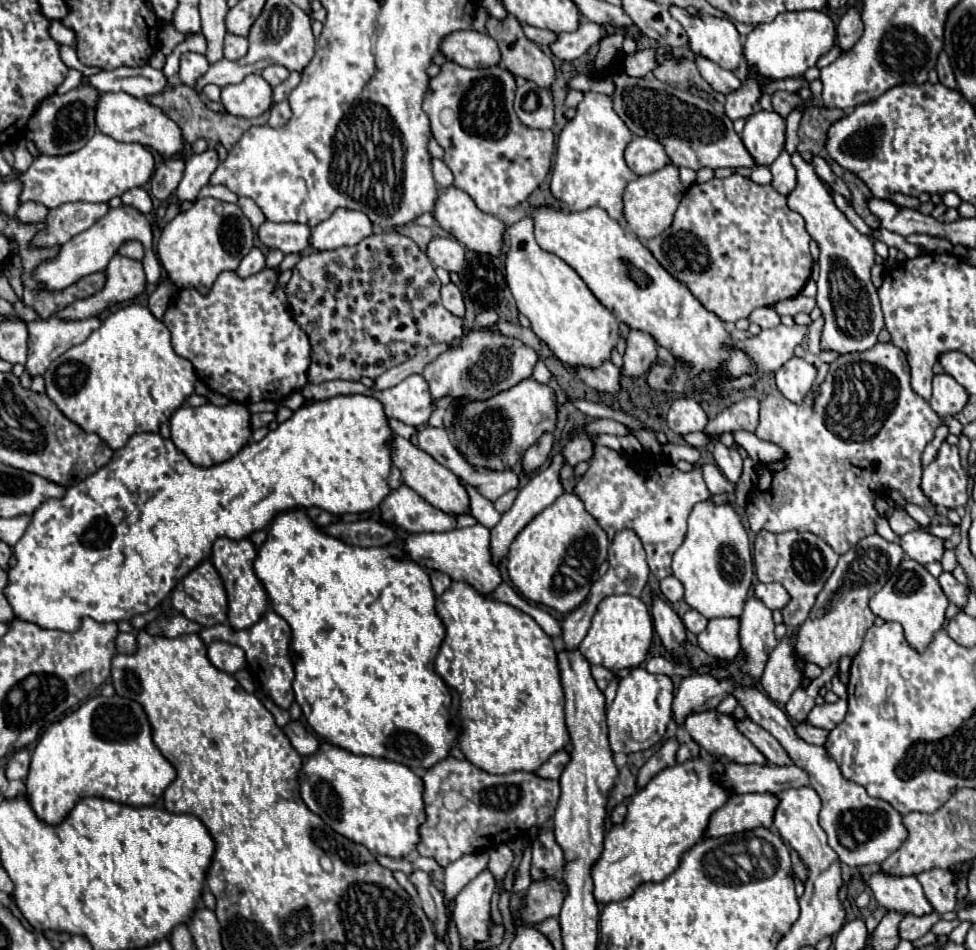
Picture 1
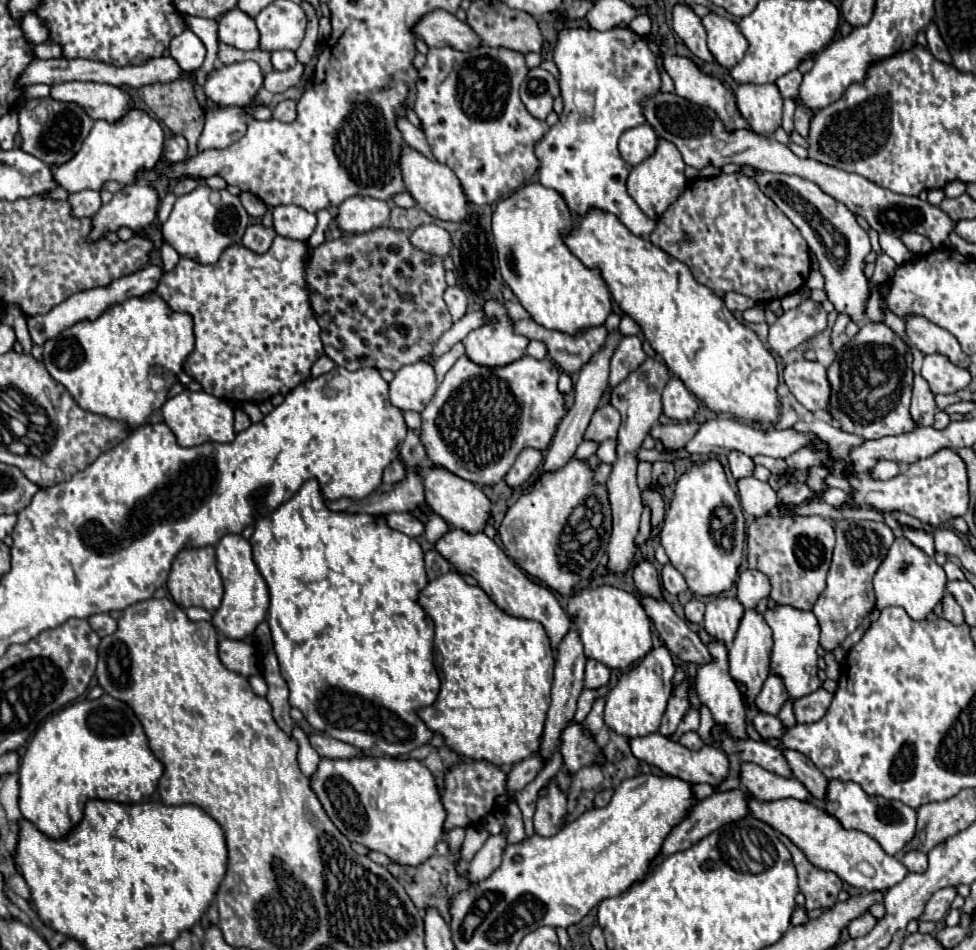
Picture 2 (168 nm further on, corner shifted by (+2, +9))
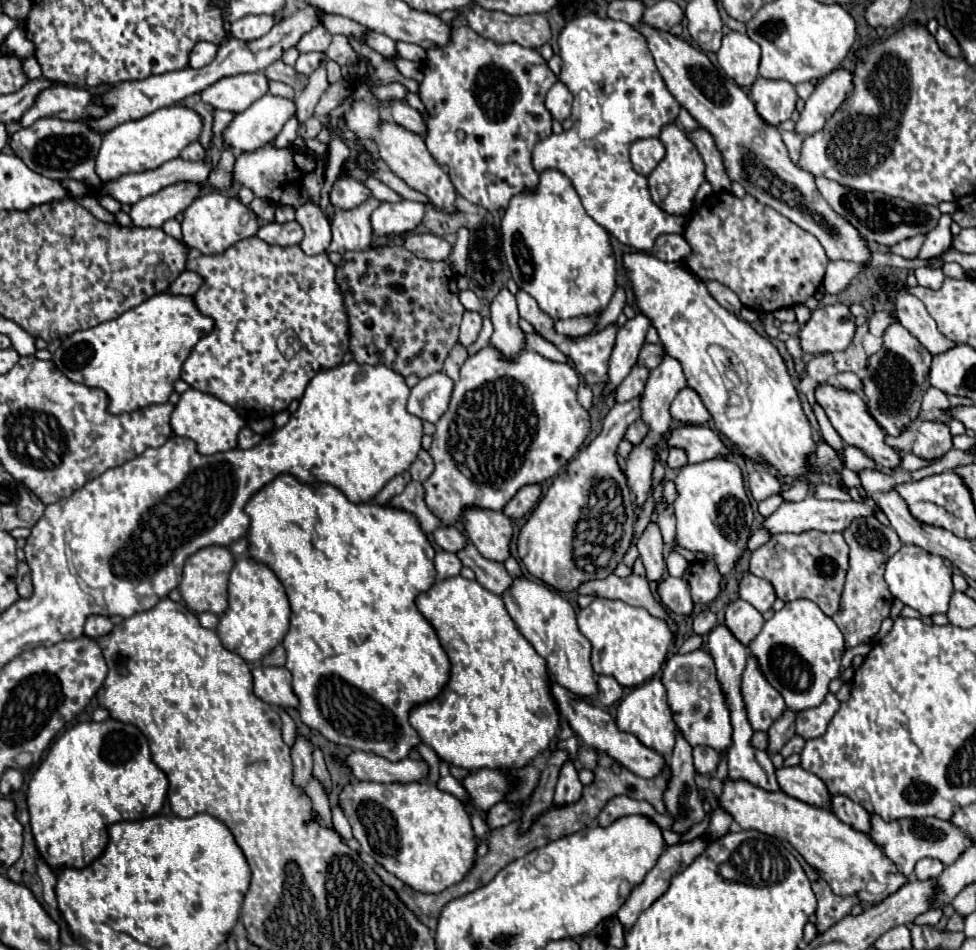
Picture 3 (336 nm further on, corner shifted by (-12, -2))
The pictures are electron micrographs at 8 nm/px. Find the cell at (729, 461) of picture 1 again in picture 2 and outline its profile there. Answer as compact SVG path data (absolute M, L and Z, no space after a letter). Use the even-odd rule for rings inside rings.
M738 451L730 453L728 463L730 463L732 475L734 475L736 481L744 479L744 477L752 477L752 473L754 473L754 461L744 453L738 453Z

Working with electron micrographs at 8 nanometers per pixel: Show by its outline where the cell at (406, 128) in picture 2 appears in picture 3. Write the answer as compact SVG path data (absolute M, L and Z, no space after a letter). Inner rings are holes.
M390 102L390 104L392 104L392 118L396 124L400 124L402 128L426 138L426 124L414 108L410 108L404 102Z

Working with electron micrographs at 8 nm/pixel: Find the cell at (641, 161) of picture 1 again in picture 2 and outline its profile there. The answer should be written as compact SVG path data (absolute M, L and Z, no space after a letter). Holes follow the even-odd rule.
M640 125L634 129L628 129L620 141L618 141L618 151L622 155L622 159L630 165L638 165L640 161L648 159L658 143L658 135L654 133L654 129L650 129L650 125Z

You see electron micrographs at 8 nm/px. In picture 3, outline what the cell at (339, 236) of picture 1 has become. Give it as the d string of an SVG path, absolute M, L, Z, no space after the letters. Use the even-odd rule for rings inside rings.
M402 200L396 204L382 202L370 216L370 226L376 236L392 236L392 234L404 234L416 230L416 226L422 222L424 216L424 204Z

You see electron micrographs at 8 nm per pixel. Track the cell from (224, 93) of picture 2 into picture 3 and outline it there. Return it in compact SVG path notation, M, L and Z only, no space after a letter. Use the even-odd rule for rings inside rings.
M260 72L228 76L208 86L200 96L206 104L228 112L242 112L252 102L262 98L268 92L268 78Z

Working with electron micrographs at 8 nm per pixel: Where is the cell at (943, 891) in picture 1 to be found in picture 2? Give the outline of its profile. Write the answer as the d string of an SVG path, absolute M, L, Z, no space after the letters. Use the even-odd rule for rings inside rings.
M906 851L900 857L900 861L906 865L908 871L914 871L914 873L924 873L926 865L928 865L926 853L922 853L922 851Z

